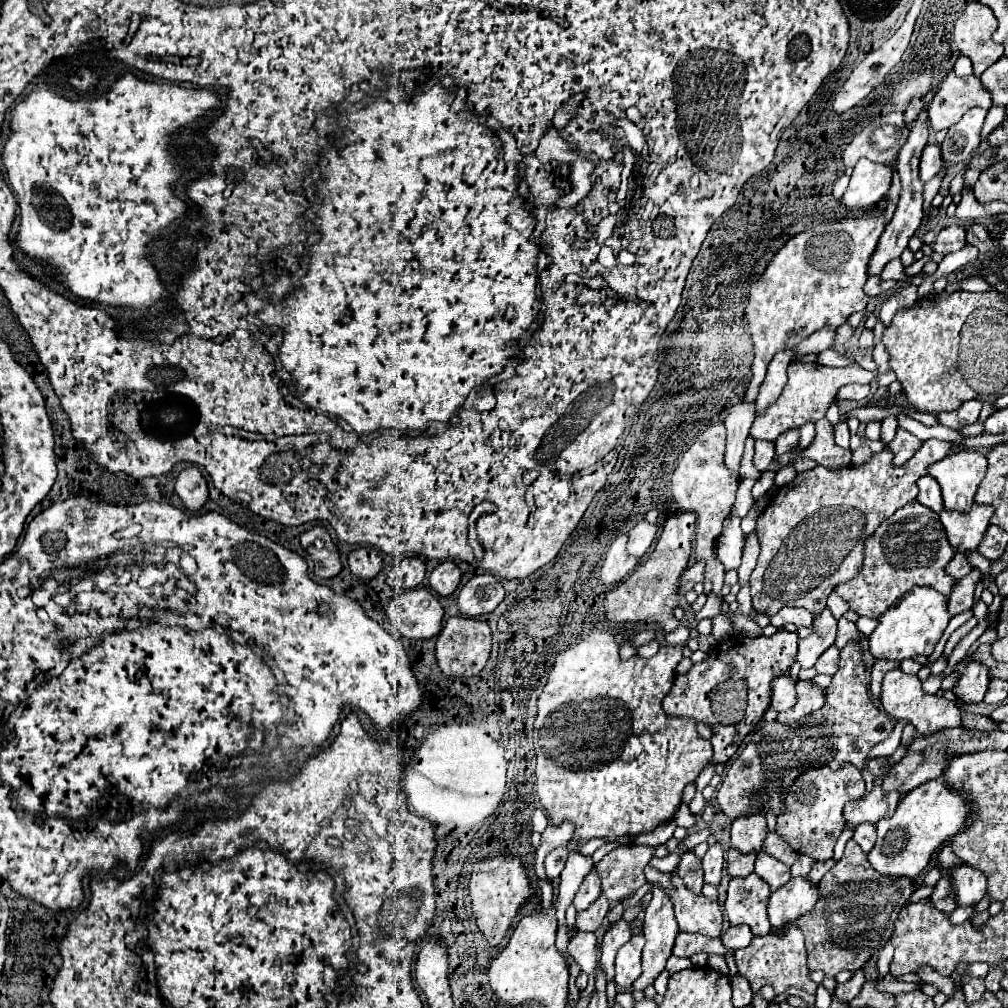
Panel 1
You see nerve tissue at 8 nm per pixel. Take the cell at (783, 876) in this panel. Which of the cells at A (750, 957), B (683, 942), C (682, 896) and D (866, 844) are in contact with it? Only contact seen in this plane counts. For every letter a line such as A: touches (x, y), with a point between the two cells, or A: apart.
A: apart
B: apart
C: apart
D: apart

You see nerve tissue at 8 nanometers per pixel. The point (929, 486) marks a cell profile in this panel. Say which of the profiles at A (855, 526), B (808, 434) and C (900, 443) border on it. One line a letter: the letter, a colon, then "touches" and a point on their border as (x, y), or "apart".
A: touches (917, 485)
B: apart
C: apart

